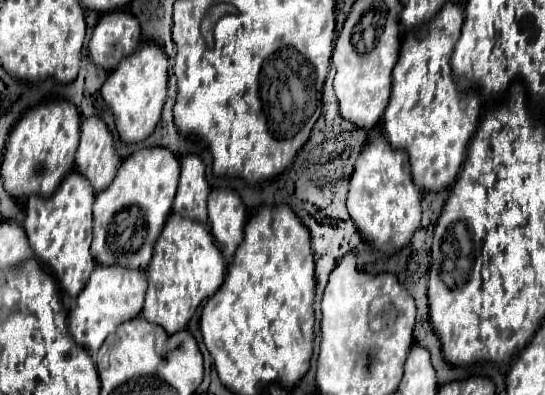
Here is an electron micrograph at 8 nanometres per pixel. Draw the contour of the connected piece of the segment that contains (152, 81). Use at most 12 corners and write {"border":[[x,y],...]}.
{"border":[[139,46],[101,96],[121,142],[145,140],[167,96],[161,46]]}

